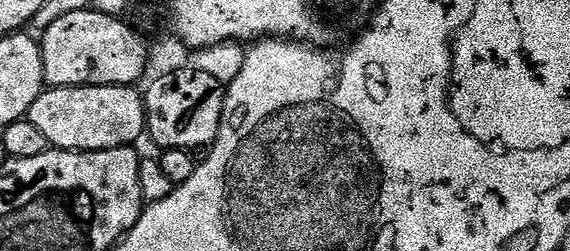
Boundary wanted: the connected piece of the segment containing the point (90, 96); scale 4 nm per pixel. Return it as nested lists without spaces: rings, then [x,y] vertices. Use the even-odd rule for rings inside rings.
[[[85,85],[71,89],[47,88],[36,99],[36,103],[32,103],[28,120],[36,127],[40,127],[44,139],[48,139],[50,146],[55,149],[77,149],[79,153],[91,153],[92,151],[125,148],[135,144],[134,141],[145,134],[145,98],[135,86],[128,85],[113,85],[112,87]]]

